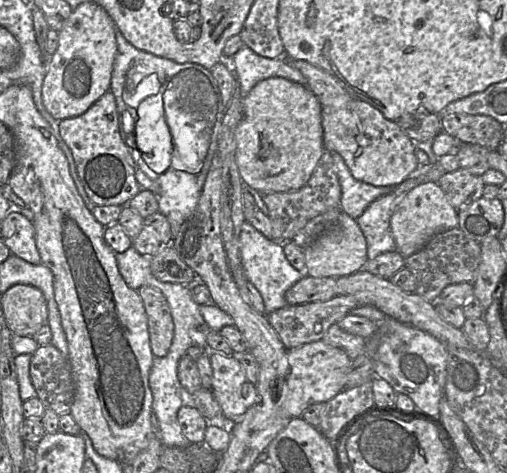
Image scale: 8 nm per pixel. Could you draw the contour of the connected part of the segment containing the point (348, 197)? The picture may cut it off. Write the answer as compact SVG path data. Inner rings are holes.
M330 152L333 157L335 172L341 186L340 208L355 220L376 199L386 195L397 186L373 186L356 180L344 159L337 152Z

